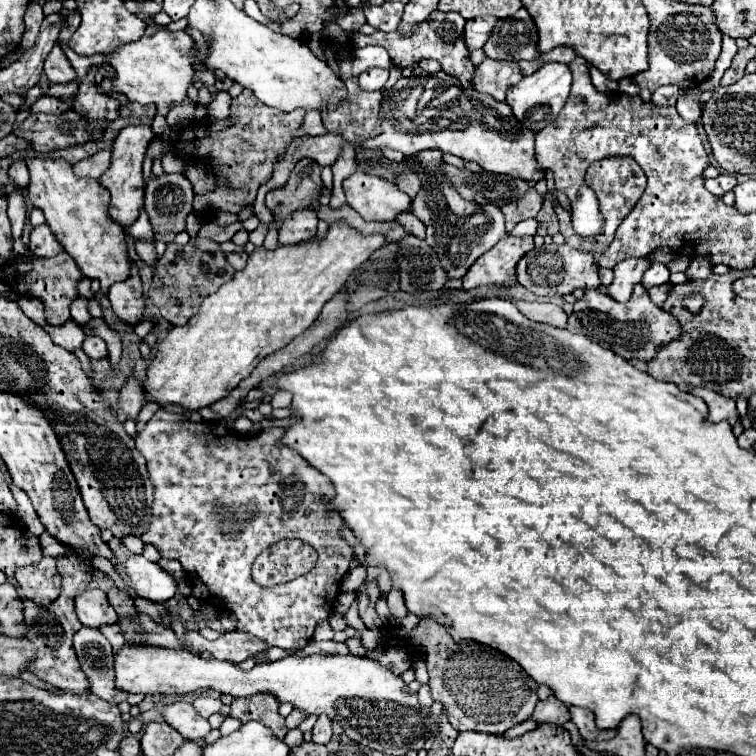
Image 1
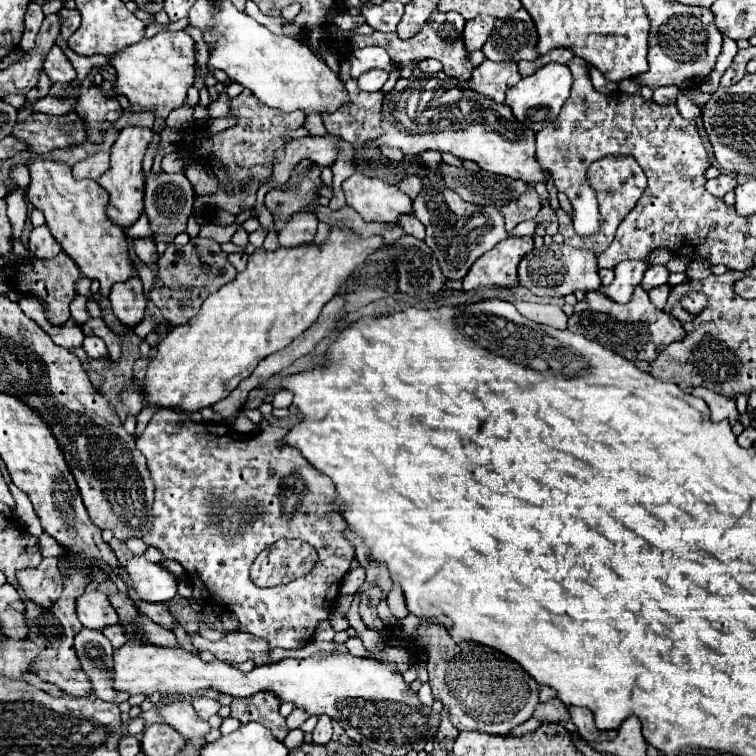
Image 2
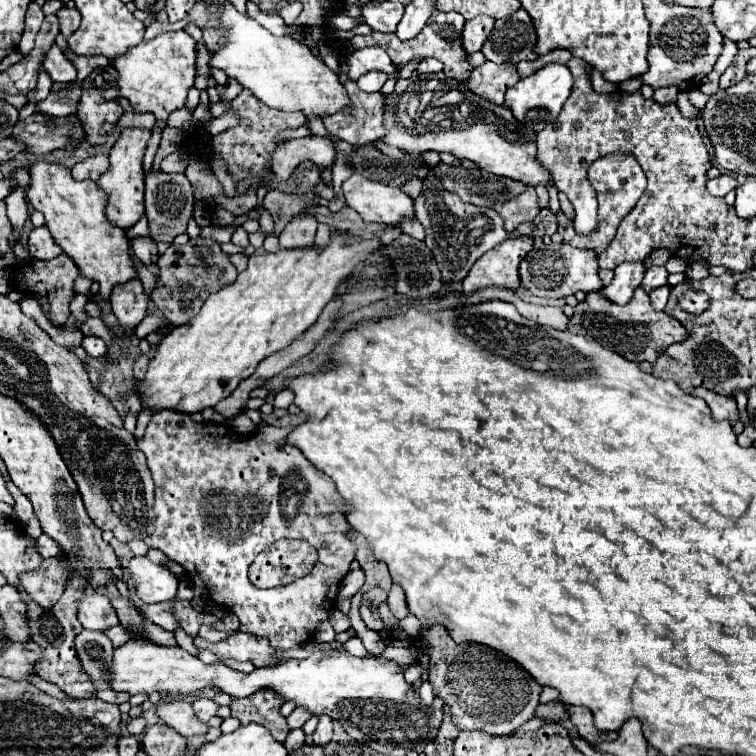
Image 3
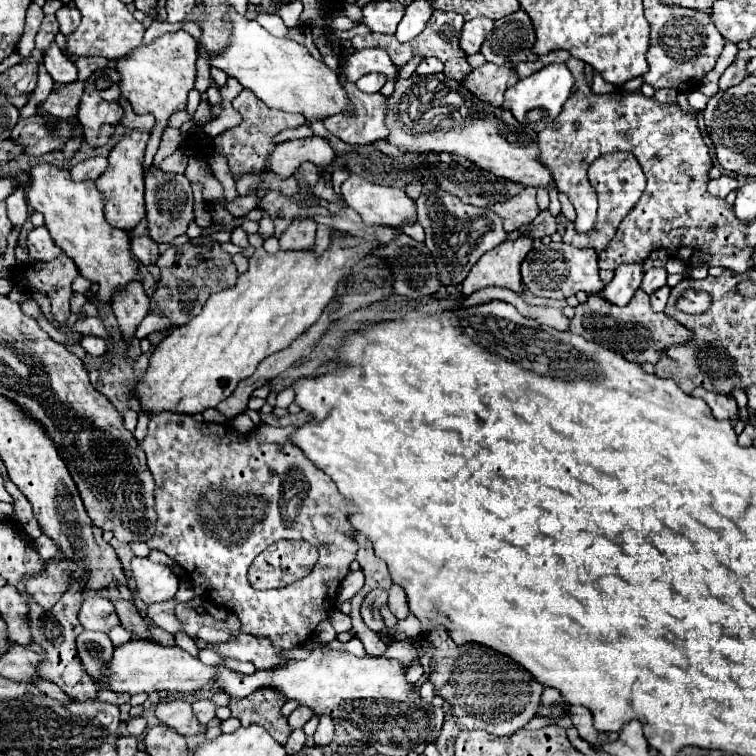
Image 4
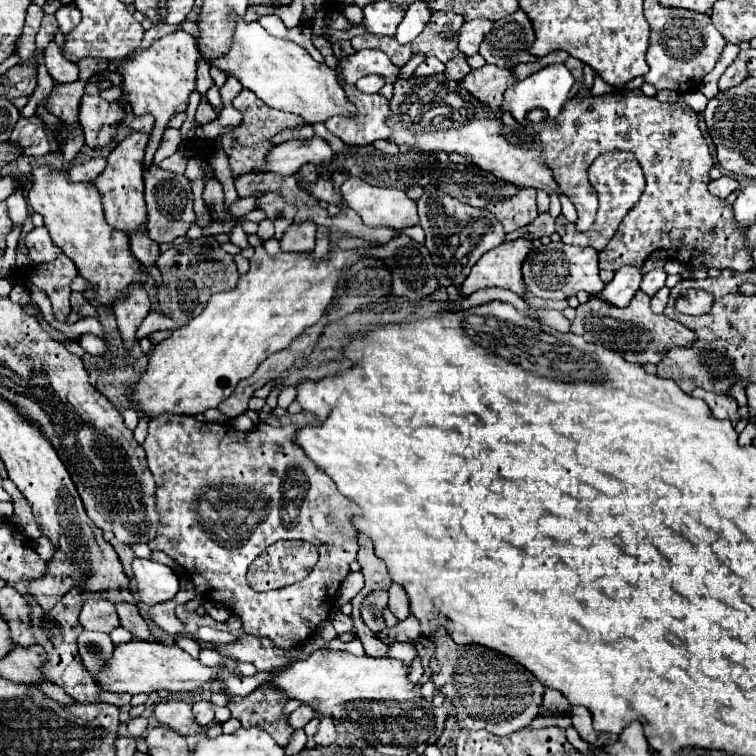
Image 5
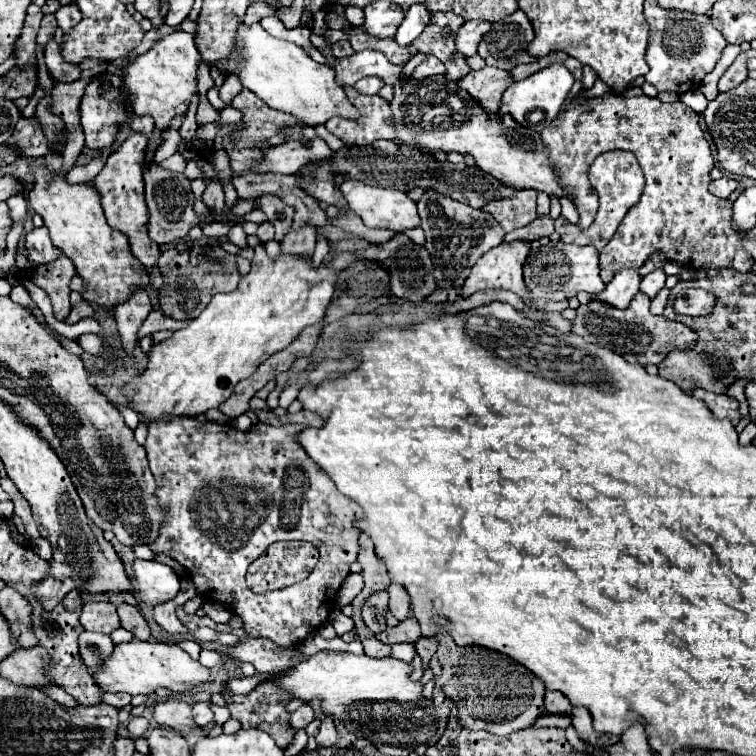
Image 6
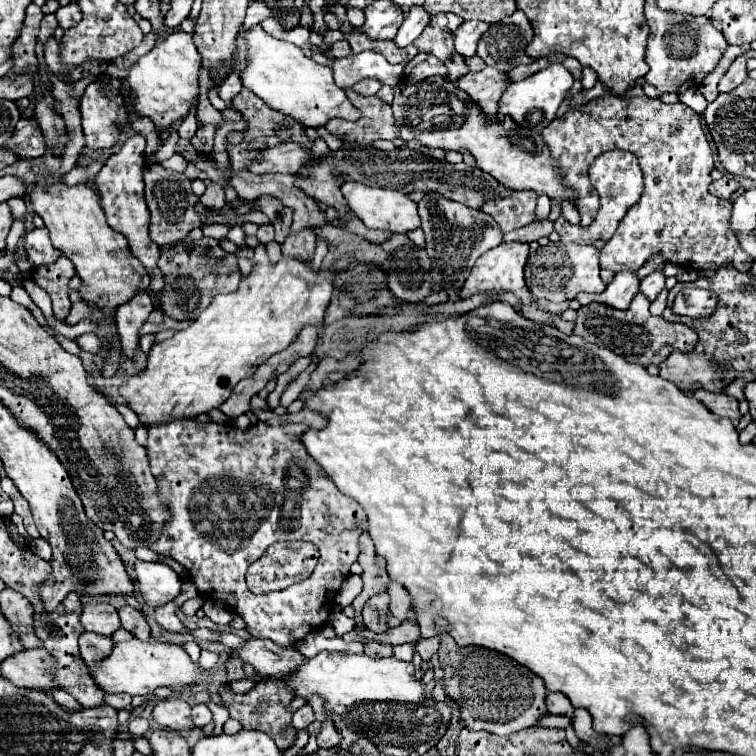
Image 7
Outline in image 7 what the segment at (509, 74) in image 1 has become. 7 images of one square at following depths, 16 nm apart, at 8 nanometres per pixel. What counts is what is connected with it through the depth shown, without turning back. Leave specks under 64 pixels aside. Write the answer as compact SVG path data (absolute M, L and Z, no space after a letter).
M484 68L482 72L468 72L466 76L454 82L460 90L468 94L468 98L482 110L488 122L494 120L498 110L498 100L502 92L508 88L510 80L506 74L498 72L496 68Z

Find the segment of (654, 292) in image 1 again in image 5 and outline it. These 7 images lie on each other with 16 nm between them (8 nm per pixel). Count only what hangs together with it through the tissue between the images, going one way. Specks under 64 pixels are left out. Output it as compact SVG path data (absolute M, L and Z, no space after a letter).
M666 286L661 288L650 300L651 309L655 314L663 313L670 295L670 289Z

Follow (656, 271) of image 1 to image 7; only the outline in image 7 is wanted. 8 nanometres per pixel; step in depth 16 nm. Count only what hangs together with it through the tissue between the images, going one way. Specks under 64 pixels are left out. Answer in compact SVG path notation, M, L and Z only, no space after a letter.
M652 272L648 278L644 278L642 282L640 282L640 292L650 300L650 302L654 302L656 300L656 296L664 290L664 274L662 272Z

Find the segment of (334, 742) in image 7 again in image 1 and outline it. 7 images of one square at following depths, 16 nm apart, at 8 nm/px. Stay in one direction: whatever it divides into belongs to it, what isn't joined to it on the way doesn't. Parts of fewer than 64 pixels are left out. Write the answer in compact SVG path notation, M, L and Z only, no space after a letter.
M320 716L314 730L312 730L312 740L316 744L328 744L332 738L332 724L328 716Z

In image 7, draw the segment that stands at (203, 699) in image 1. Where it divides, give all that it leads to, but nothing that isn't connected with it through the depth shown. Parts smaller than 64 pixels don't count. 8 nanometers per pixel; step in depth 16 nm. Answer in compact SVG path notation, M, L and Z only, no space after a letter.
M196 704L192 708L192 722L194 722L194 728L204 728L206 724L212 722L212 712L208 710L206 704Z

